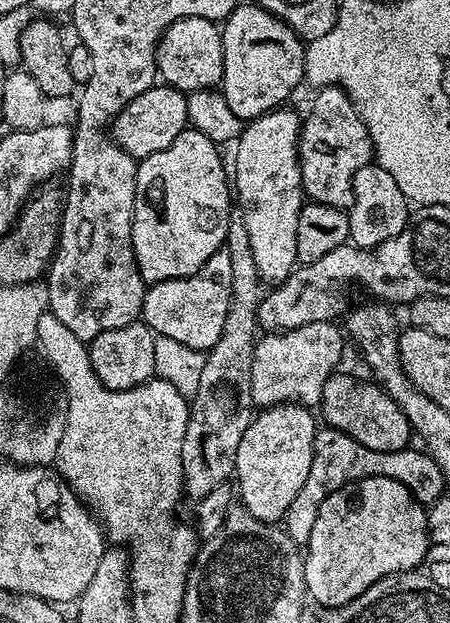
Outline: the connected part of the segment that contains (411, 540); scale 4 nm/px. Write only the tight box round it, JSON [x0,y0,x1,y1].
[304,477,430,605]

